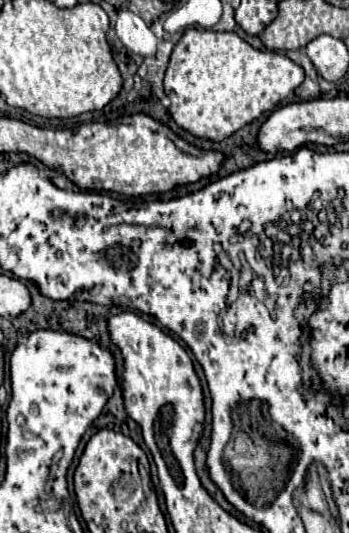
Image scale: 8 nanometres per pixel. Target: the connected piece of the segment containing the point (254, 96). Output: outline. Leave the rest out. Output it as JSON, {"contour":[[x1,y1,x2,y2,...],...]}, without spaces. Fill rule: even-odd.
{"contour":[[189,28,175,44,165,72,165,94,171,100,169,114,177,126,191,132,193,136,221,142,229,138,233,132,237,132,239,128,243,128,245,124,257,120,263,112,279,106,303,82,303,76,305,76,303,68,291,62,285,54,255,50,245,40,241,40,235,32]]}

